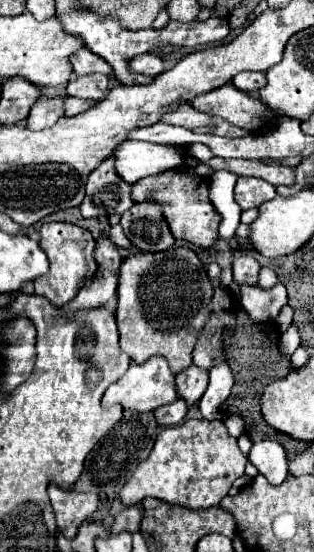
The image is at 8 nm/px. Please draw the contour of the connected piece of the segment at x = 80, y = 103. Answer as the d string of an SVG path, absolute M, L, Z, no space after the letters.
M65 97L65 111L63 115L65 117L73 117L85 109L89 109L91 105L95 105L95 101L87 101L87 99L77 99L77 97Z

